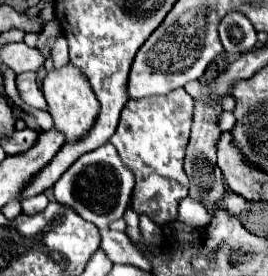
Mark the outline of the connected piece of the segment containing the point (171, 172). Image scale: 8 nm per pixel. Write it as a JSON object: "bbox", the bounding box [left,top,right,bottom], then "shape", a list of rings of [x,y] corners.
{"bbox":[109,87,193,225],"shape":[[[181,87],[167,95],[129,101],[119,119],[115,135],[109,139],[123,163],[135,173],[135,189],[131,207],[137,213],[149,215],[157,225],[167,225],[177,219],[177,205],[189,193],[189,179],[183,171],[185,147],[189,141],[193,117],[193,97]]]}

